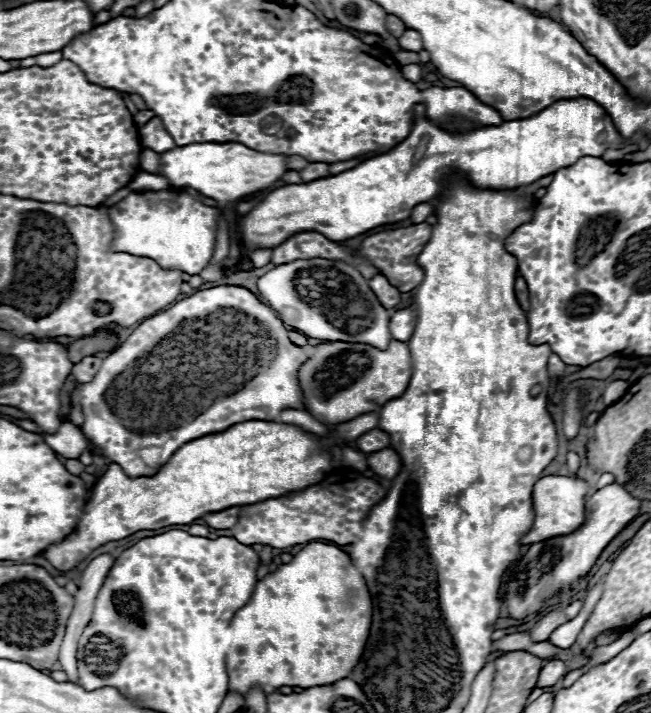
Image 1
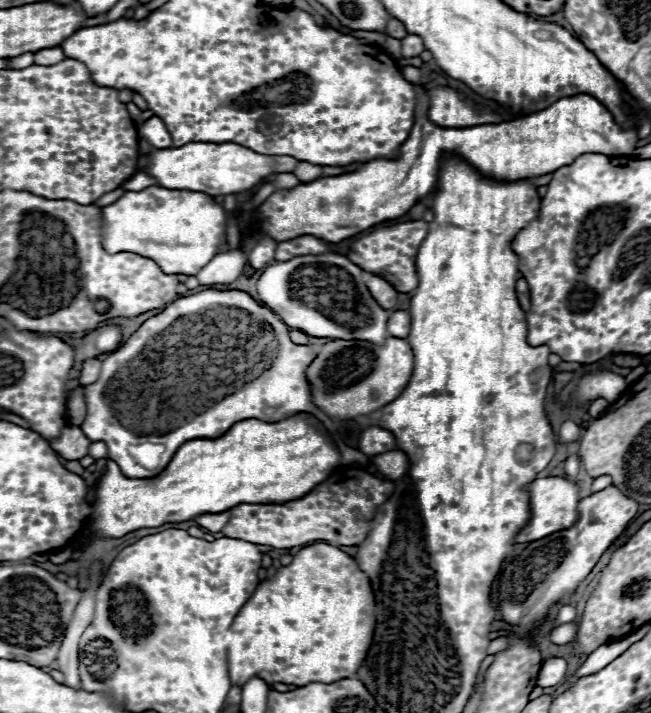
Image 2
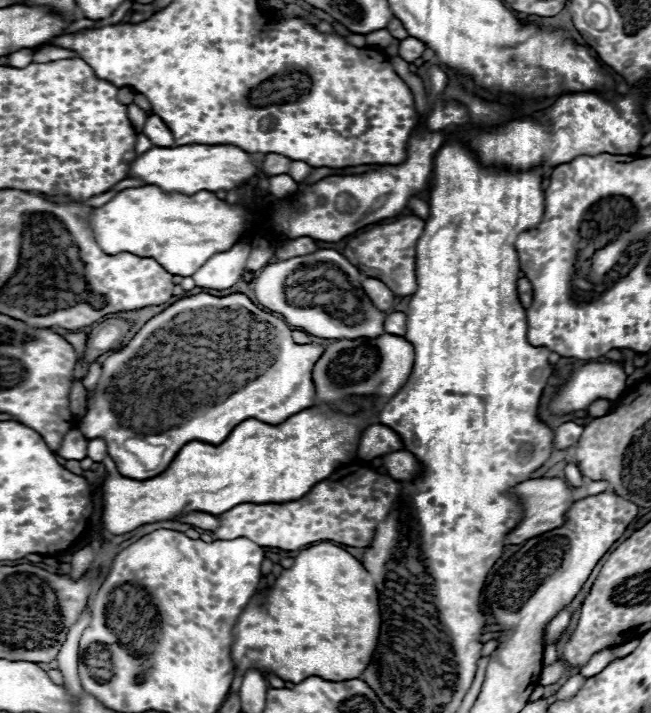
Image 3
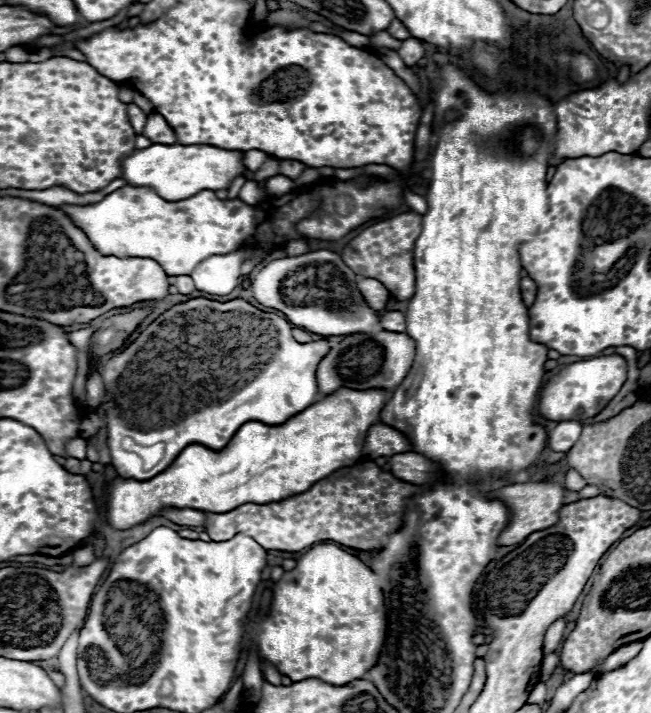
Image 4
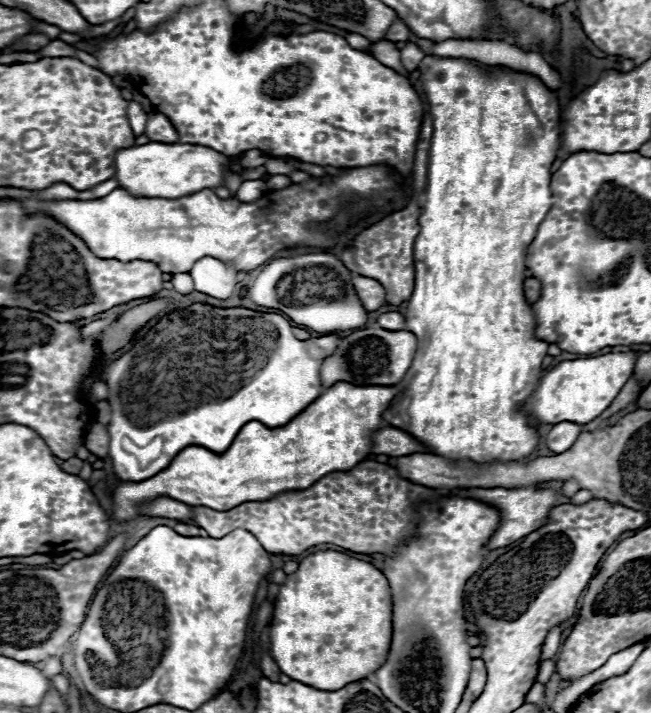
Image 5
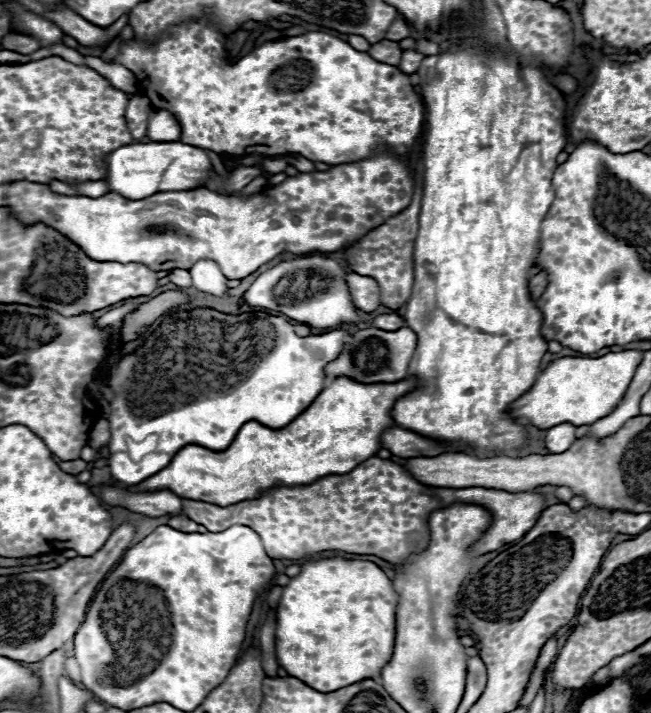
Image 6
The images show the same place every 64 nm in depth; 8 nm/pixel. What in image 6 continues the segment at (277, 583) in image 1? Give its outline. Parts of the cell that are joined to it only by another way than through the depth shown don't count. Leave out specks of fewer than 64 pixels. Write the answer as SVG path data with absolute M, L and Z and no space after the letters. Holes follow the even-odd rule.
M324 558L306 562L302 572L284 586L278 604L278 628L276 628L276 654L280 666L304 684L320 690L334 692L338 688L356 684L366 678L380 678L382 668L390 662L396 634L396 606L398 592L392 580L374 562Z

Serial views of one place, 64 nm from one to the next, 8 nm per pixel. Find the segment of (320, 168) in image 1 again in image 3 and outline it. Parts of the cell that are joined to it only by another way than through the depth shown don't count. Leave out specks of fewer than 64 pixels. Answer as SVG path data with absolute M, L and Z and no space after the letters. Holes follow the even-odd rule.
M292 162L290 168L288 168L288 174L290 174L296 182L302 182L310 172L312 172L312 166L308 166L306 162Z

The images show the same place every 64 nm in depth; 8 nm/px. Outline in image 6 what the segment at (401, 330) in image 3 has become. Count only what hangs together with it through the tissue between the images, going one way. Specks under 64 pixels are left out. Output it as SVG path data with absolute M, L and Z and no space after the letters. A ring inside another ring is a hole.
M382 314L382 316L374 318L372 326L380 328L380 330L398 330L404 326L404 320L398 314Z

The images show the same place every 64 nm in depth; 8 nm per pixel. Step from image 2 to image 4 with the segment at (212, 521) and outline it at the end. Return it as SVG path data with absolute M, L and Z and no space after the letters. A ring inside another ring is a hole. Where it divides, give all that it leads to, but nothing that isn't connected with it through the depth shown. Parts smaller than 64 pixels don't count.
M164 508L160 514L180 526L204 526L204 514L194 508Z

